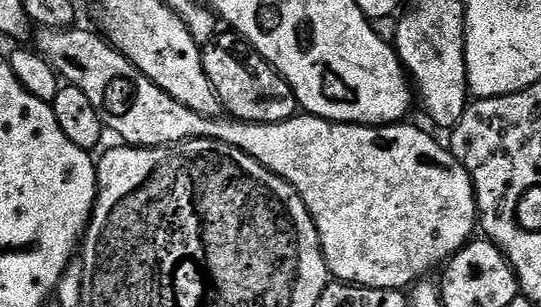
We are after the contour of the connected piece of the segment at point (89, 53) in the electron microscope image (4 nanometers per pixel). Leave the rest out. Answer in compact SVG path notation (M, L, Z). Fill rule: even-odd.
M81 25L72 29L41 29L36 32L35 47L68 86L87 93L91 105L101 115L102 124L108 130L110 127L122 144L170 147L187 139L214 139L247 153L280 179L286 179L301 194L311 213L321 238L325 264L334 280L353 283L356 287L400 291L416 284L424 276L421 274L436 263L444 264L474 238L479 216L471 177L448 146L444 142L436 143L427 132L408 127L405 121L383 127L361 127L358 123L333 123L308 113L298 113L282 123L244 123L232 117L200 115L154 85L123 52L114 49L104 34L94 31L84 31Z

